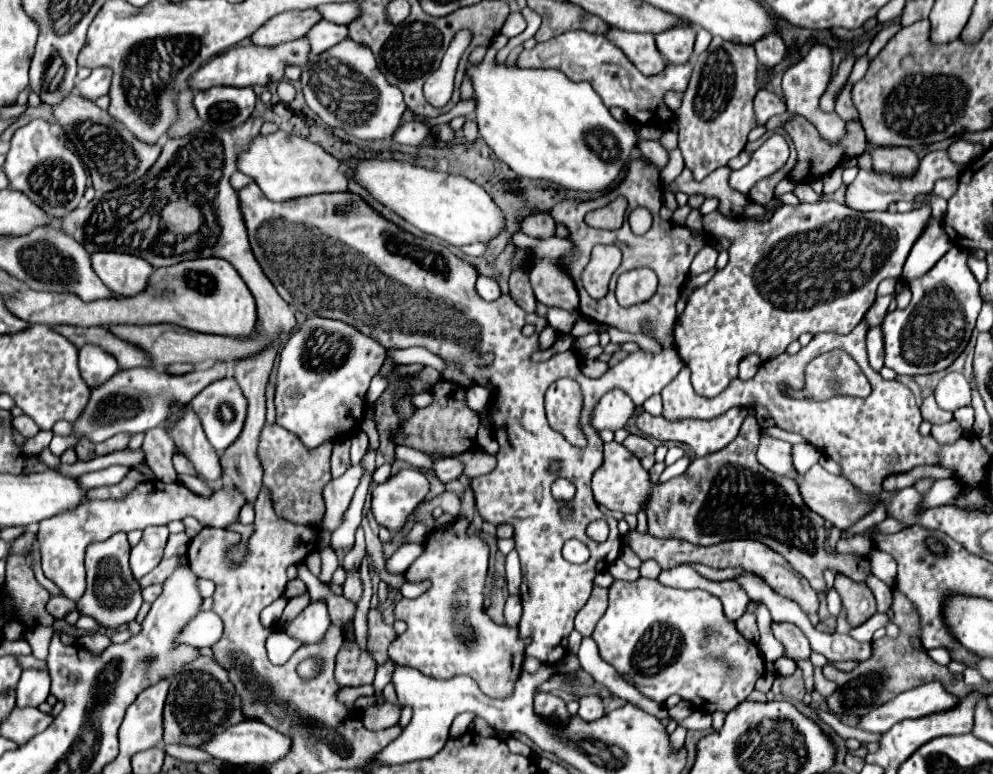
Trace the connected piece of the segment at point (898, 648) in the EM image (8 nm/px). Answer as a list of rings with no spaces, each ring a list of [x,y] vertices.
[[[893,590],[893,604],[891,604],[887,614],[889,614],[891,622],[895,622],[901,630],[897,640],[891,640],[887,636],[881,638],[881,640],[875,640],[873,642],[873,656],[869,660],[857,664],[857,668],[853,672],[841,672],[841,670],[833,668],[833,664],[823,666],[823,676],[827,680],[837,682],[837,692],[827,698],[829,710],[833,710],[835,714],[849,712],[853,716],[863,716],[865,712],[871,712],[879,704],[885,704],[885,702],[893,700],[901,692],[913,690],[913,688],[917,688],[921,684],[927,684],[927,682],[933,682],[933,680],[941,682],[947,692],[951,692],[953,696],[959,696],[959,698],[965,696],[965,692],[971,690],[971,686],[963,684],[959,674],[951,674],[941,664],[933,662],[923,650],[913,648],[909,644],[909,636],[919,634],[919,620],[917,620],[917,614],[911,608],[911,602],[903,594],[899,594],[897,590]]]

